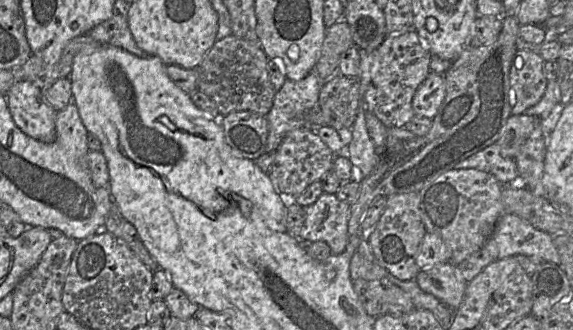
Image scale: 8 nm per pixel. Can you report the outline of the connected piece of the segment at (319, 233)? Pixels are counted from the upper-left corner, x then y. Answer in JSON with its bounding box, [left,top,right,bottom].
[301,192,350,255]

